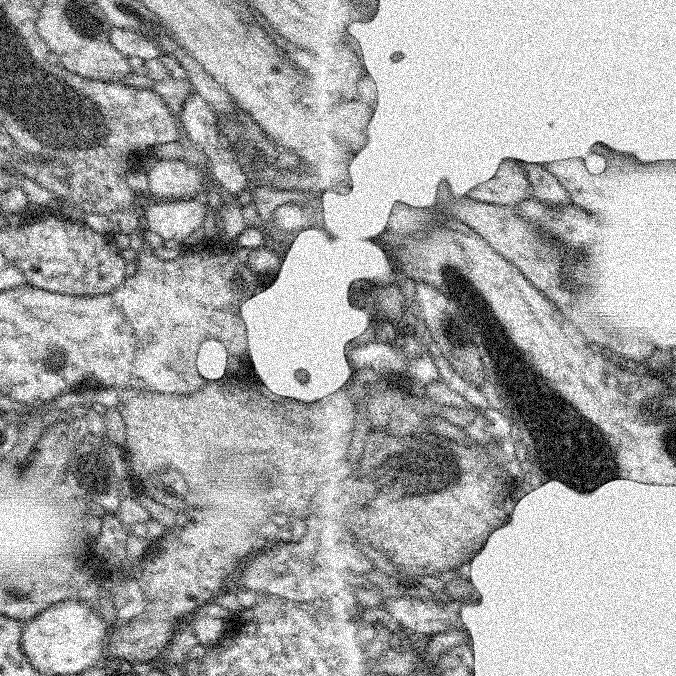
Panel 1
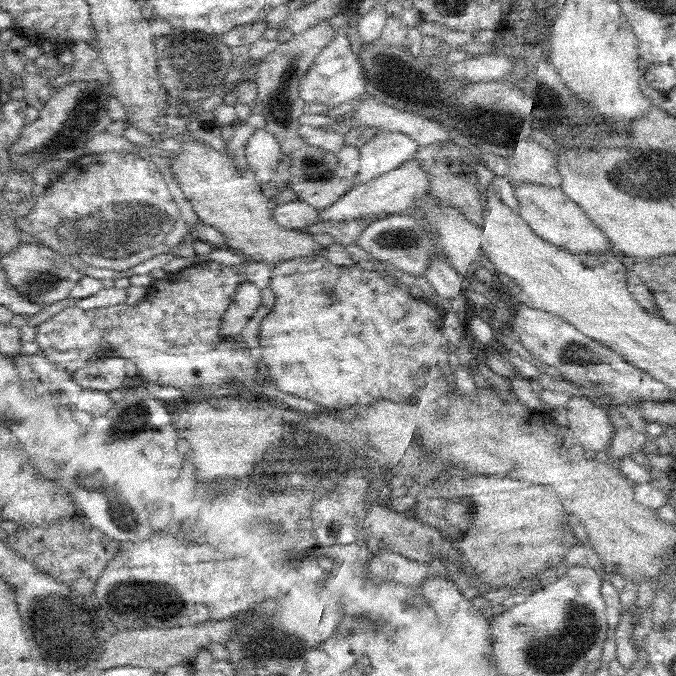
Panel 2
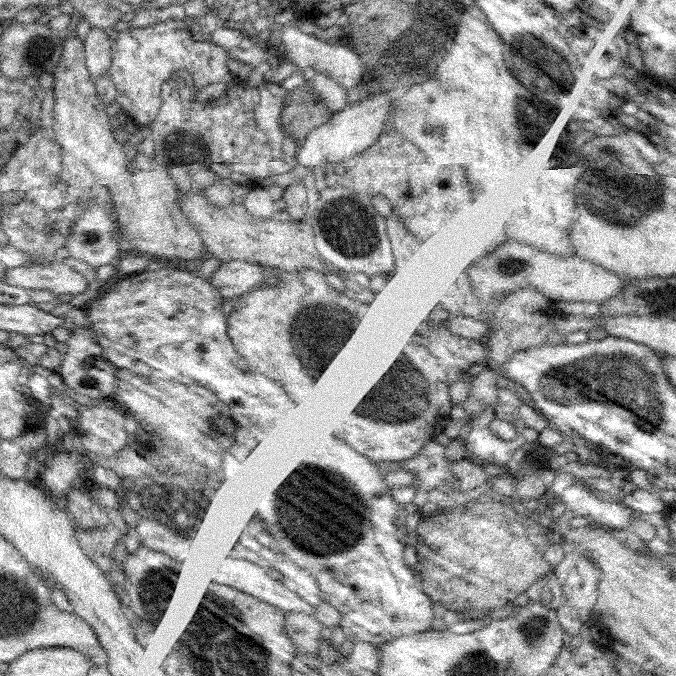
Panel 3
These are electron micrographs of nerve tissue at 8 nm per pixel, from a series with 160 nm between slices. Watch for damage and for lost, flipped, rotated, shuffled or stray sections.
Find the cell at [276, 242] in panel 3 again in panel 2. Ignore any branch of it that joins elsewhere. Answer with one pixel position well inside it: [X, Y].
[221, 197]

